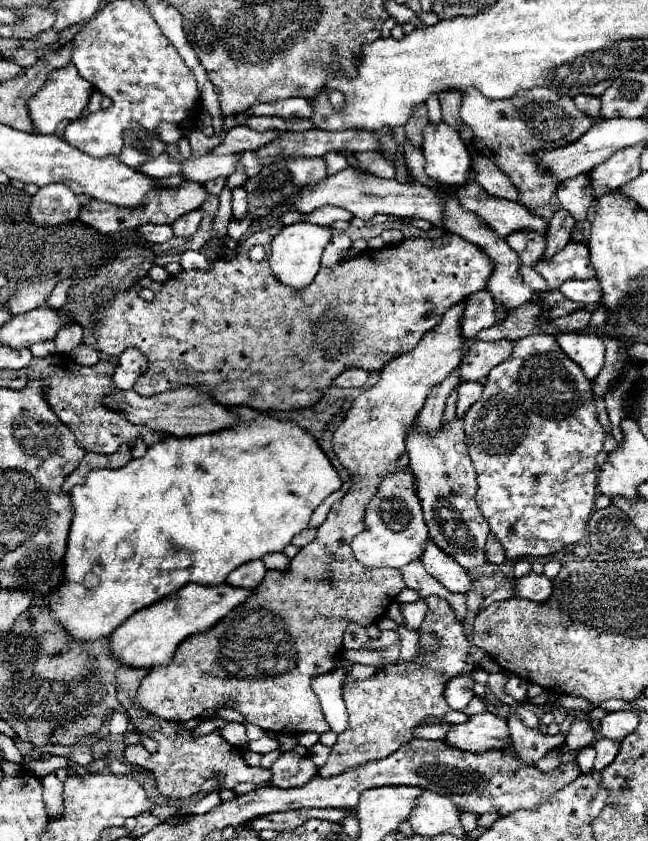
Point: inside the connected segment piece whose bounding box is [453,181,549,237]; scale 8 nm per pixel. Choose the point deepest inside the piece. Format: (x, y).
(504, 217)

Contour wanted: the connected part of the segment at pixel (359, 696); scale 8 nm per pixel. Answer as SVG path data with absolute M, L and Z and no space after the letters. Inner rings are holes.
M431 595L425 599L425 603L427 613L421 631L437 635L441 647L435 653L425 653L423 649L419 649L413 661L397 661L393 665L381 665L373 677L349 683L345 687L343 699L347 705L349 725L343 733L337 735L337 743L331 747L327 763L319 767L319 775L339 775L349 767L355 767L357 763L361 765L373 759L389 757L403 743L415 737L413 729L423 725L425 719L429 717L441 719L449 713L443 689L449 679L453 679L467 667L471 643L445 599Z

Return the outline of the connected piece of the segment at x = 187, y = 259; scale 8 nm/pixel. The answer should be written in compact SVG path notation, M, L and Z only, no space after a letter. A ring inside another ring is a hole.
M185 251L181 253L181 267L183 269L207 269L209 261L201 251Z

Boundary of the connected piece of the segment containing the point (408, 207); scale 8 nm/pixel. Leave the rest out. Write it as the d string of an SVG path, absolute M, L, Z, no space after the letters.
M347 167L345 171L337 175L311 183L307 191L299 191L297 195L293 195L293 199L287 199L285 203L289 203L297 213L303 213L303 215L309 215L311 211L323 205L335 205L335 207L347 209L353 217L361 217L363 221L369 221L375 213L387 213L397 217L419 217L441 227L441 221L443 221L441 193L451 193L451 191L431 189L421 183L399 183L395 179L381 179L369 173L361 173L355 167Z

